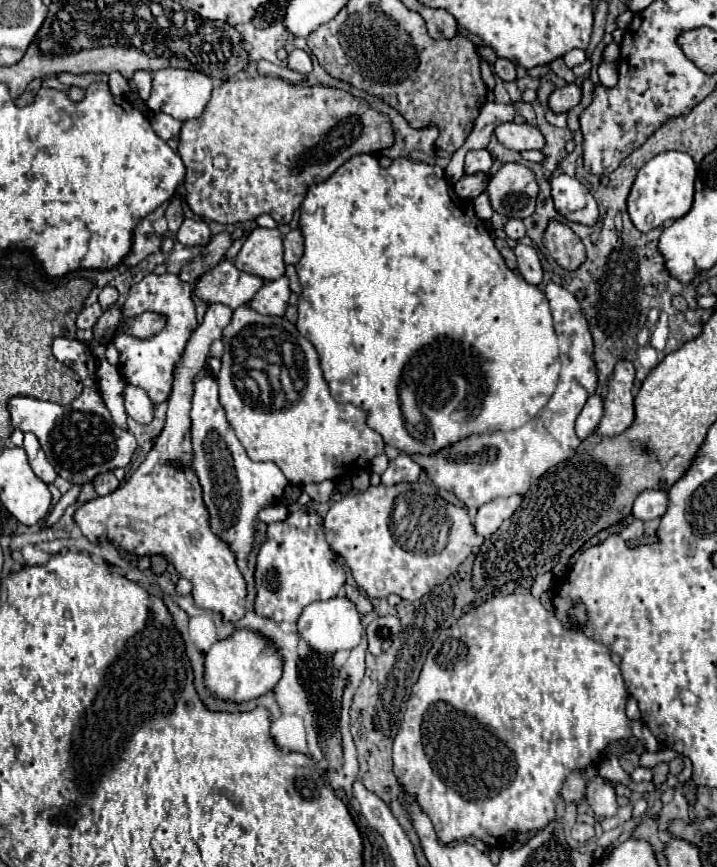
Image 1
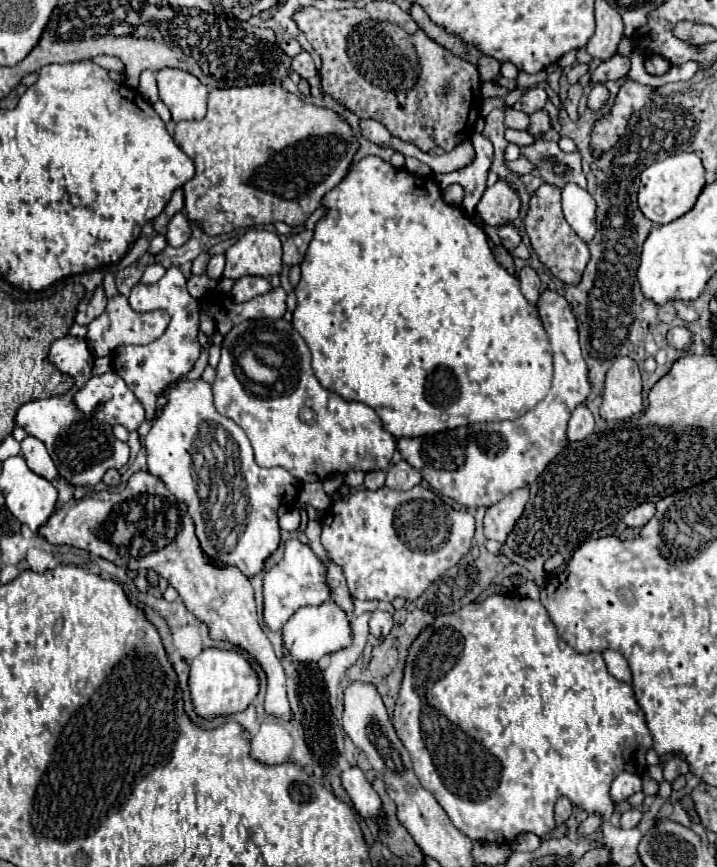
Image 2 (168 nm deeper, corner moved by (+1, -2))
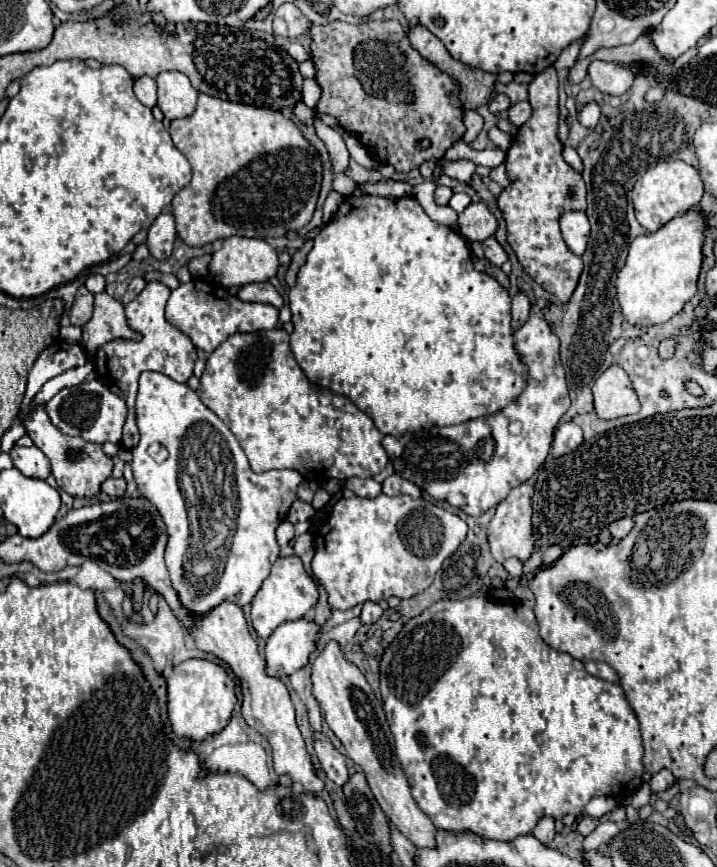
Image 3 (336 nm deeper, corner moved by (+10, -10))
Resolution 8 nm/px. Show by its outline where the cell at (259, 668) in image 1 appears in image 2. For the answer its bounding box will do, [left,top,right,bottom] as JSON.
[188,648,258,718]

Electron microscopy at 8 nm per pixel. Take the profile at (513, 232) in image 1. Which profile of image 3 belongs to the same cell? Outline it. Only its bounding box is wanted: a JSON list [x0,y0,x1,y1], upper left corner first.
[483,238,507,266]

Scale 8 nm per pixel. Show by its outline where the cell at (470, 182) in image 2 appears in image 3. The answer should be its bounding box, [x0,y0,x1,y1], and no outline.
[448,192,471,213]

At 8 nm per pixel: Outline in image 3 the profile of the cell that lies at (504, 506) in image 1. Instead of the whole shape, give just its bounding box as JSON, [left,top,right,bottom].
[487,484,533,562]

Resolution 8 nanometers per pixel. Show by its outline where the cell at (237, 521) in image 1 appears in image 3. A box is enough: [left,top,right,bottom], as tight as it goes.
[131,372,303,614]

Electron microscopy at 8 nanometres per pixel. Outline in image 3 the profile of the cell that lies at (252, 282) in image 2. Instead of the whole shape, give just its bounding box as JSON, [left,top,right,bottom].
[239,282,283,308]

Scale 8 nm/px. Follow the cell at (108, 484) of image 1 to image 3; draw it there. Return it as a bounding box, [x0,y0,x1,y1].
[101,478,125,498]

